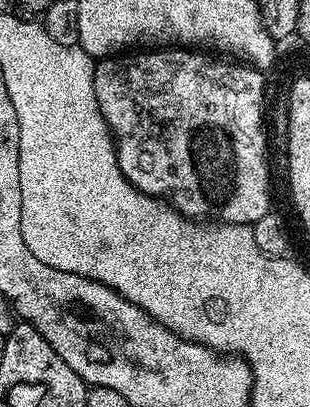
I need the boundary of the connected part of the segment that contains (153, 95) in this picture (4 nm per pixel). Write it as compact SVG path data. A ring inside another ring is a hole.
M162 46L157 50L134 50L129 54L115 54L99 59L94 66L94 89L96 90L96 98L98 99L98 108L102 111L102 116L106 119L106 124L110 127L114 137L114 148L118 151L118 165L120 170L126 175L130 184L136 186L142 192L148 193L149 196L157 196L159 198L168 198L169 203L173 204L183 216L191 218L205 218L210 222L225 222L227 224L248 224L253 226L260 218L264 218L264 214L268 214L272 210L270 204L270 168L266 165L266 132L262 129L262 103L266 100L266 80L261 71L251 68L242 62L231 62L226 58L219 58L214 54L207 54L202 50L191 50L186 46Z

